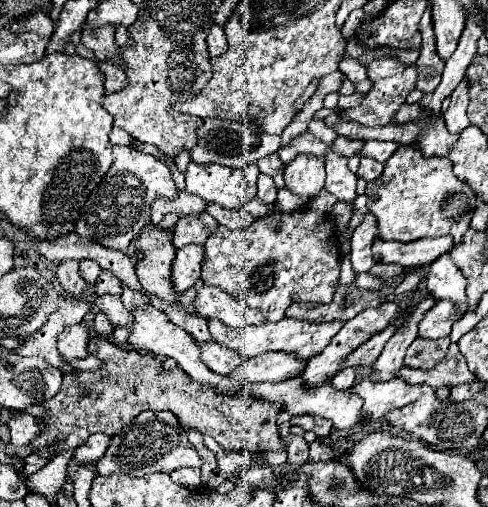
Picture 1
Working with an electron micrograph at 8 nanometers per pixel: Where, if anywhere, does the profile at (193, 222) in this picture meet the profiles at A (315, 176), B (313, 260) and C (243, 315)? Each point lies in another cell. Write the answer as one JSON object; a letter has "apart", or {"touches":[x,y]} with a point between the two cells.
{"A":"apart","B":{"touches":[210,234]},"C":"apart"}

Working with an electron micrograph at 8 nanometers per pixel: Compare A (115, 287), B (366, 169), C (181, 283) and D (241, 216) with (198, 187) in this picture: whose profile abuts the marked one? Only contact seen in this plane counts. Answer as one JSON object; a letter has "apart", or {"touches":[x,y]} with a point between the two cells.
{"A":"apart","B":"apart","C":"apart","D":{"touches":[225,207]}}

